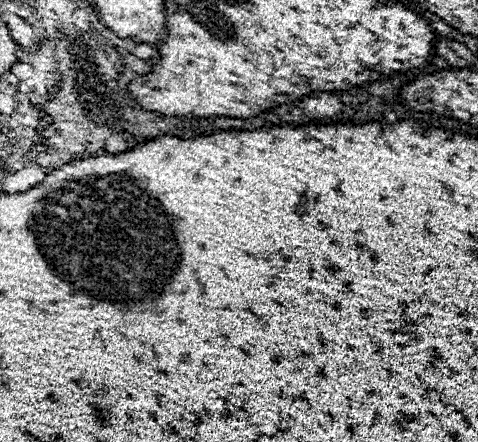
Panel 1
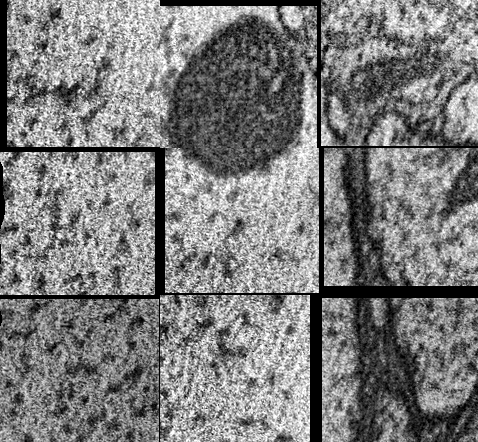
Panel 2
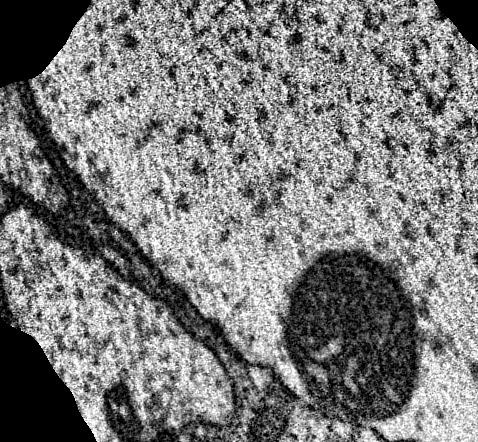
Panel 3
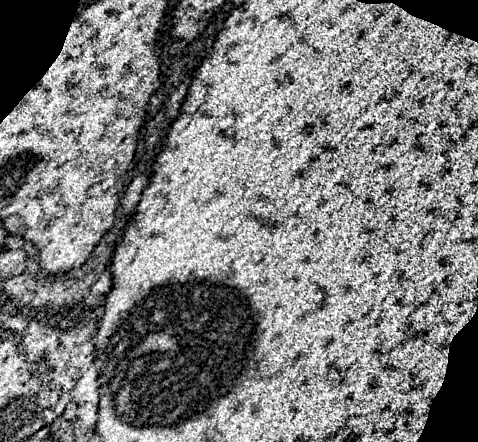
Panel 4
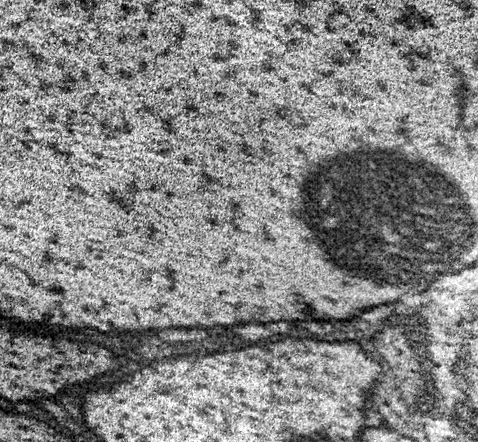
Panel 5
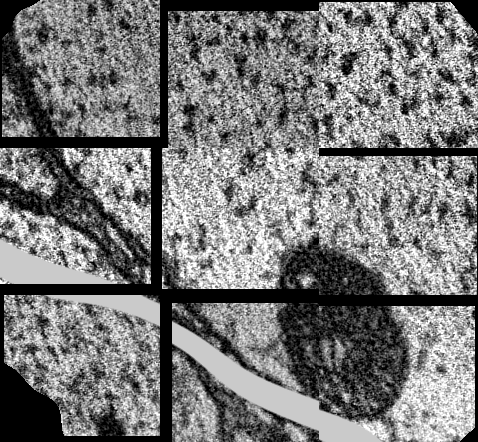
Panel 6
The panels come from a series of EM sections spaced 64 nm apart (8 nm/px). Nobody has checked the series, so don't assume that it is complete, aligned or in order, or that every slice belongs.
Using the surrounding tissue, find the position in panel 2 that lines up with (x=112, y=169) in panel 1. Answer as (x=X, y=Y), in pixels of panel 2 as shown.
(x=301, y=111)

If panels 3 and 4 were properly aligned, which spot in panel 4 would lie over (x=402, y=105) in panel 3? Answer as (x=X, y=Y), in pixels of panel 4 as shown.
(x=414, y=305)

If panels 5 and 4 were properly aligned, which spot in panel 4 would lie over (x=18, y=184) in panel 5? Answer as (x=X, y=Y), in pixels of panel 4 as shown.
(x=375, y=43)

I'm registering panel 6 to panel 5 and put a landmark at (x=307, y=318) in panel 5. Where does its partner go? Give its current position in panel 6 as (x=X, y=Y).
(x=222, y=335)

